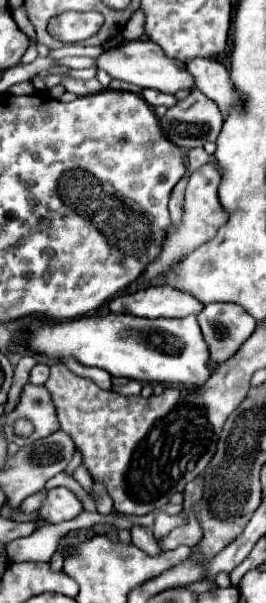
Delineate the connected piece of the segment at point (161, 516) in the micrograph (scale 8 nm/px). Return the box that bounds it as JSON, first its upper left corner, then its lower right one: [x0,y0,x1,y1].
[152,511,184,539]

